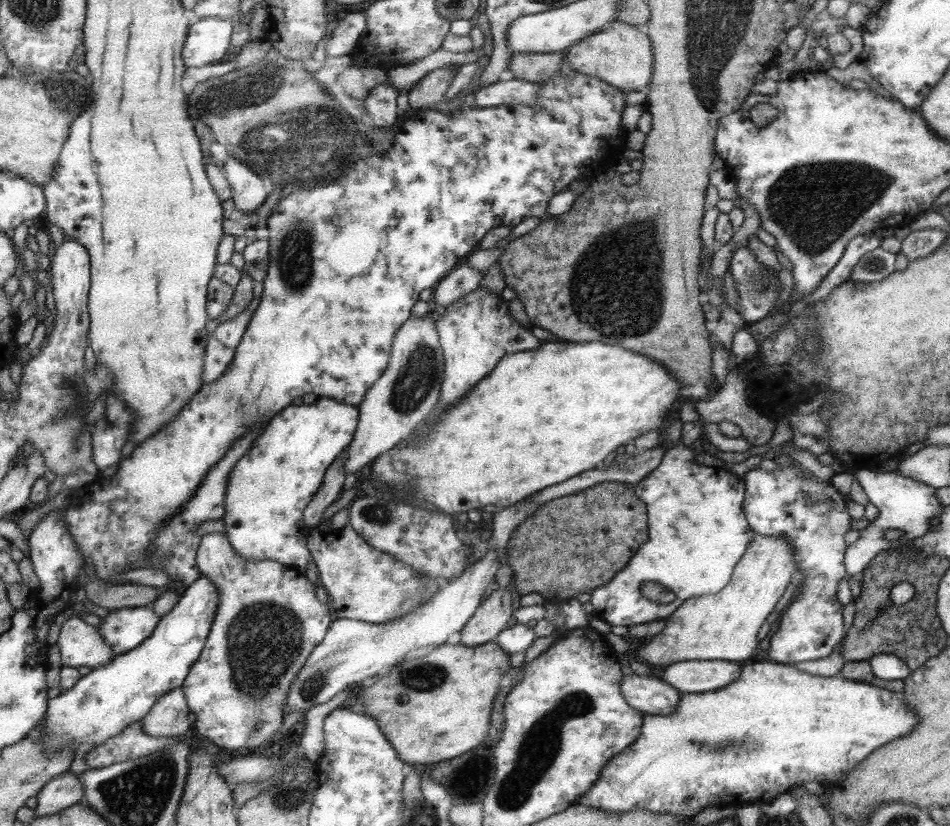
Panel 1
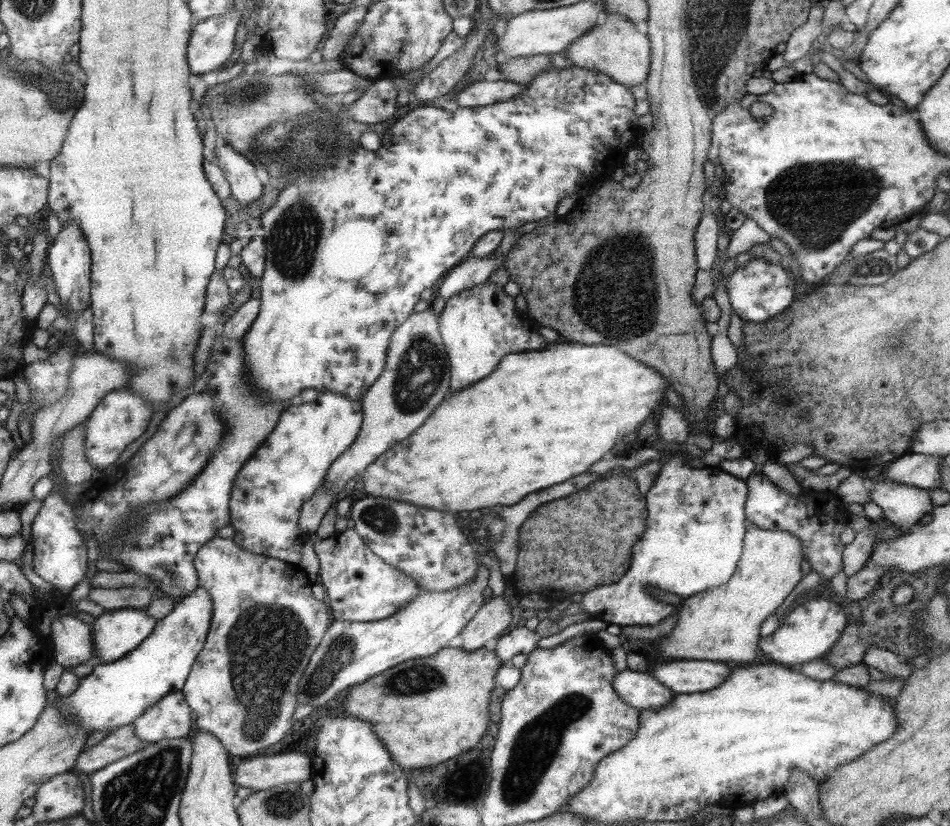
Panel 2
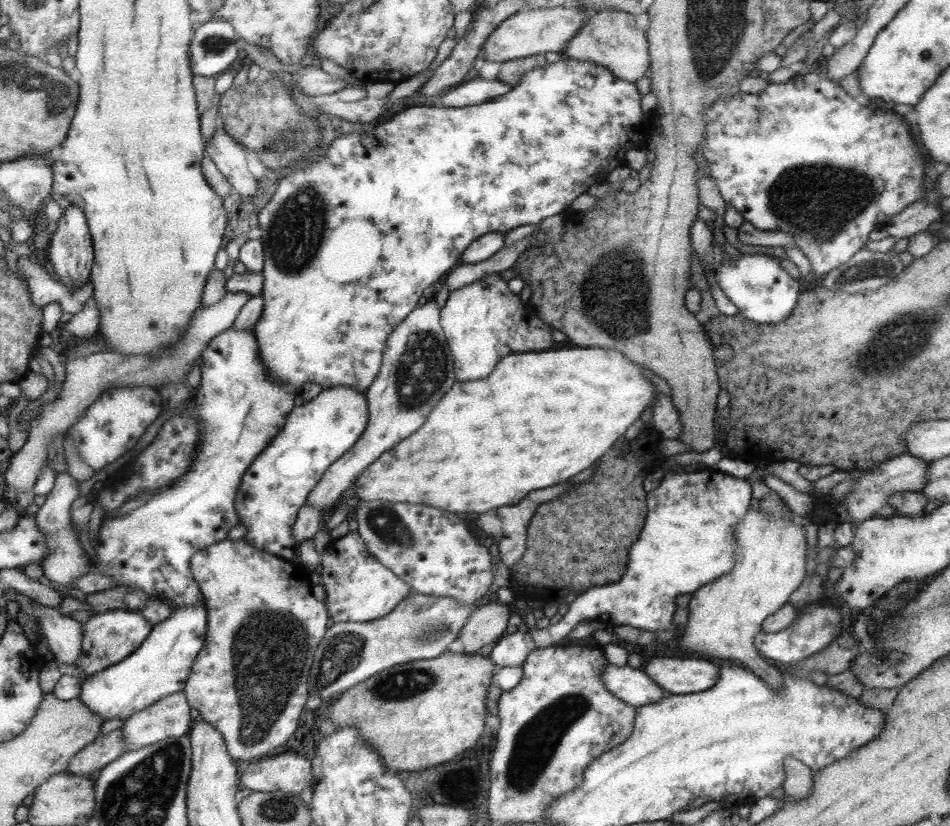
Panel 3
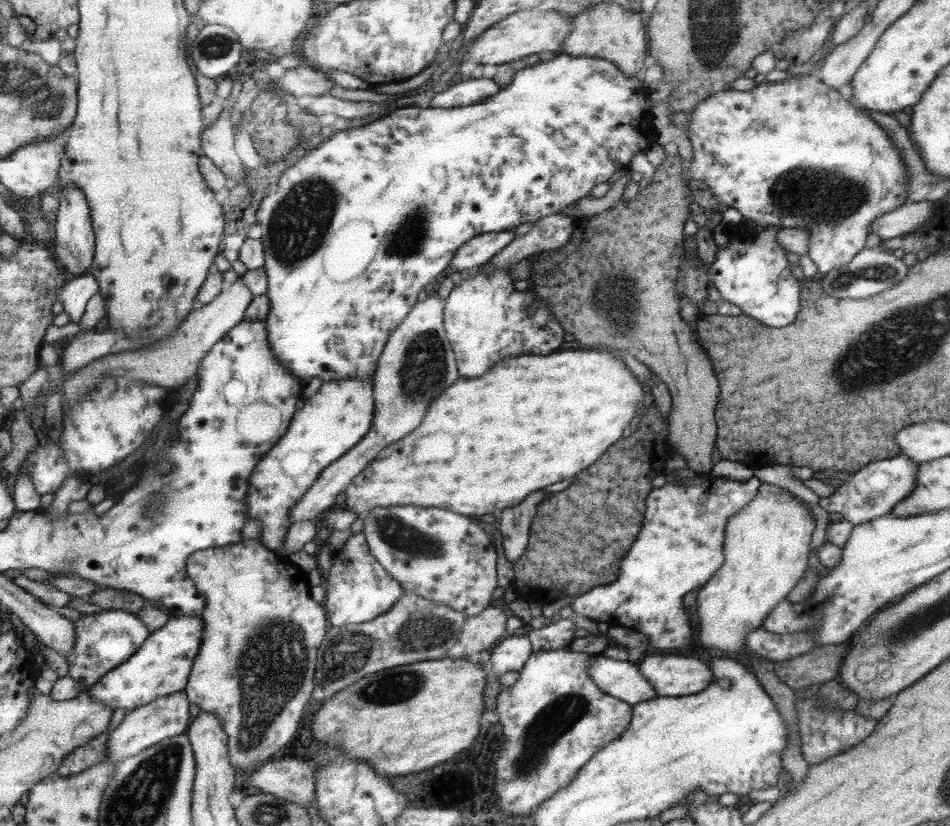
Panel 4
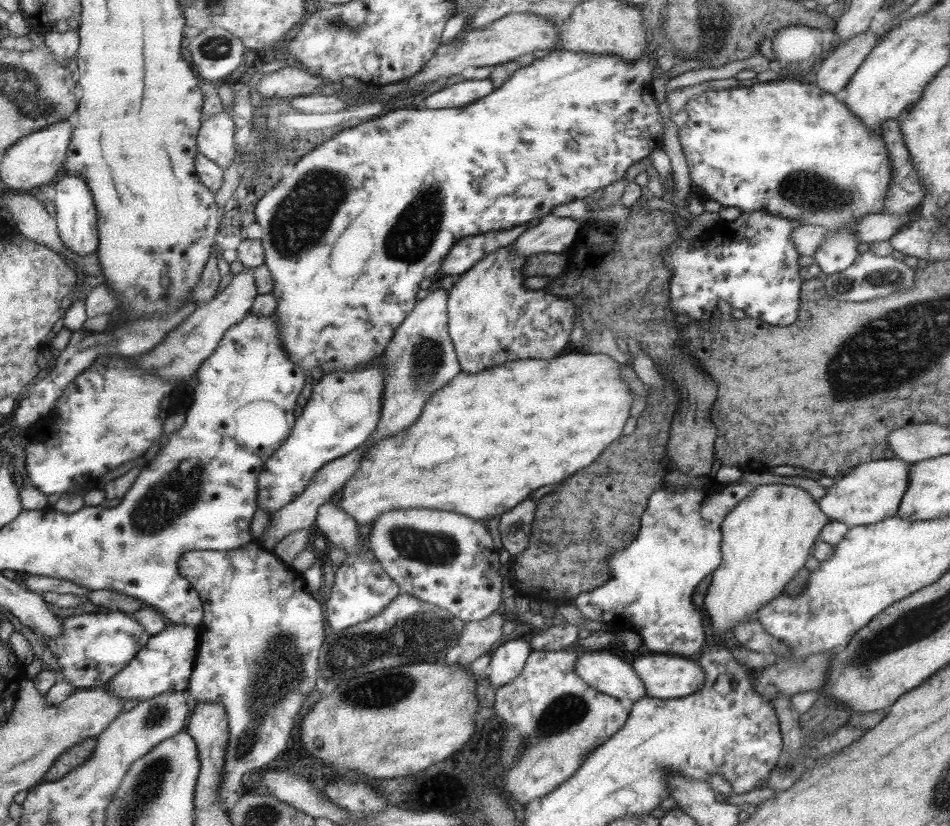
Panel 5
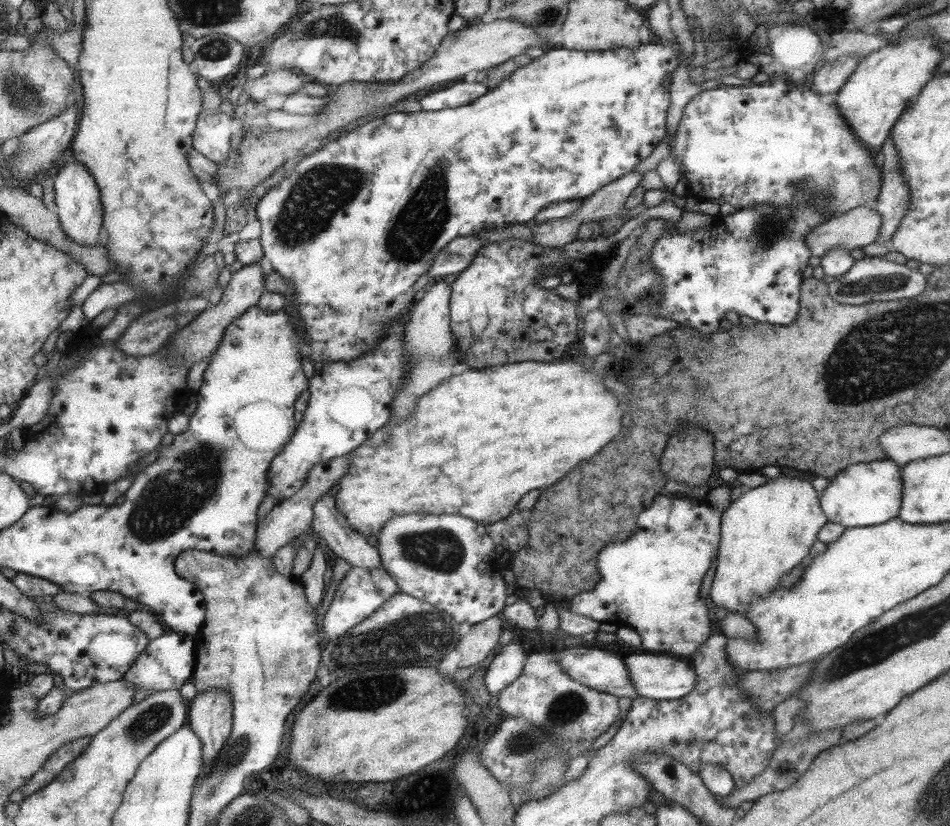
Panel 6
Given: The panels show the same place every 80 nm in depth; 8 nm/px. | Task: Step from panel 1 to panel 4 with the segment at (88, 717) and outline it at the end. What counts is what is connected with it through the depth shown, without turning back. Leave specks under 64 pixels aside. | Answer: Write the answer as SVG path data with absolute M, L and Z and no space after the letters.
M181 615L171 617L158 631L151 634L144 645L127 661L109 671L95 685L87 687L88 693L109 708L124 708L126 713L140 706L151 704L158 698L169 696L187 688L193 665L204 641L205 621L202 615Z

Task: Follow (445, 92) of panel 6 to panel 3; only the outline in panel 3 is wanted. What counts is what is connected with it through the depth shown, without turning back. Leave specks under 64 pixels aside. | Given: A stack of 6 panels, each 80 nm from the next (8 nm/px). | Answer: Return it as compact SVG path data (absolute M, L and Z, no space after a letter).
M471 75L464 84L457 84L440 99L443 107L461 108L493 101L502 94L507 94L511 89L512 86L497 79L485 80Z

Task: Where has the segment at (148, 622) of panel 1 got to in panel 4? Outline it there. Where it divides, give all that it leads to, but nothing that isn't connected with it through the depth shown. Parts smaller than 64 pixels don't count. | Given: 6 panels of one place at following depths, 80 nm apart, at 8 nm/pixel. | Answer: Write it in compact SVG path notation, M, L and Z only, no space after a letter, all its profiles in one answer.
M104 610L93 615L83 615L74 623L77 629L76 648L66 659L69 675L86 688L95 685L109 671L127 662L152 634L138 615L124 610Z

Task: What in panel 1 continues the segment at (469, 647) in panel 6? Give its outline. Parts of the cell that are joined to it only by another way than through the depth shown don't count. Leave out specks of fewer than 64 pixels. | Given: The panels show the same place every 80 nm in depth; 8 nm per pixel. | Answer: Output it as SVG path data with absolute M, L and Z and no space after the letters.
M506 588L491 592L460 630L459 643L476 647L493 641L499 632L507 628L507 622L513 619L512 600Z

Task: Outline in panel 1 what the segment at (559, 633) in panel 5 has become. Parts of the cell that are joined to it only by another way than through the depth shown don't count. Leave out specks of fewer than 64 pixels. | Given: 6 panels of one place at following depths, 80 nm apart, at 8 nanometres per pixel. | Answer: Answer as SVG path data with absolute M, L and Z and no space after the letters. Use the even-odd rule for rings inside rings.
M675 444L675 447L667 449L659 465L633 486L636 497L647 507L649 542L646 540L640 546L628 564L619 570L611 581L594 589L590 593L588 603L592 615L610 626L628 627L653 622L669 616L675 608L679 608L679 604L683 604L693 596L720 593L731 580L732 570L754 537L754 532L744 516L744 480L723 468L695 464L691 449L684 445ZM645 580L669 588L675 594L675 600L659 604L643 598L640 586Z

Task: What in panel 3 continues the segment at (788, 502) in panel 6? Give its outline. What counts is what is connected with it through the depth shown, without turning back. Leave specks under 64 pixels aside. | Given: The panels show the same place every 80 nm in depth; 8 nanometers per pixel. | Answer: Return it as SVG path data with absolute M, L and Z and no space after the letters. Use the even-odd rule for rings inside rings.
M749 508L743 521L735 527L736 560L733 568L723 577L709 582L707 586L701 586L697 594L691 594L689 598L689 616L687 624L681 630L677 638L677 650L685 654L697 654L697 656L713 656L713 660L739 660L746 669L753 674L760 675L773 690L779 690L779 672L767 672L769 666L763 662L763 658L755 650L755 638L766 616L773 614L775 610L787 603L789 594L801 584L805 576L805 538L803 538L801 524L791 523L791 517L771 517L768 512L760 508ZM788 757L784 761L784 782L781 785L783 790L783 799L800 800L810 795L813 779L813 772L796 758Z

